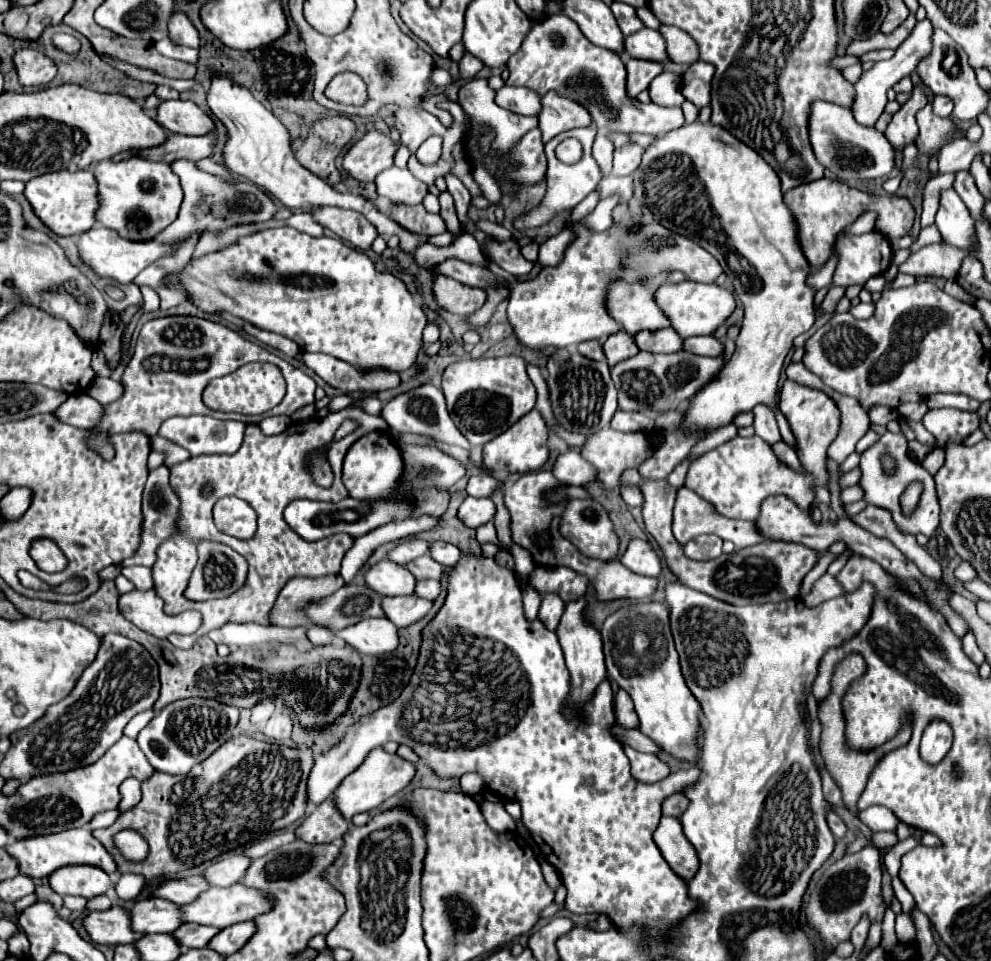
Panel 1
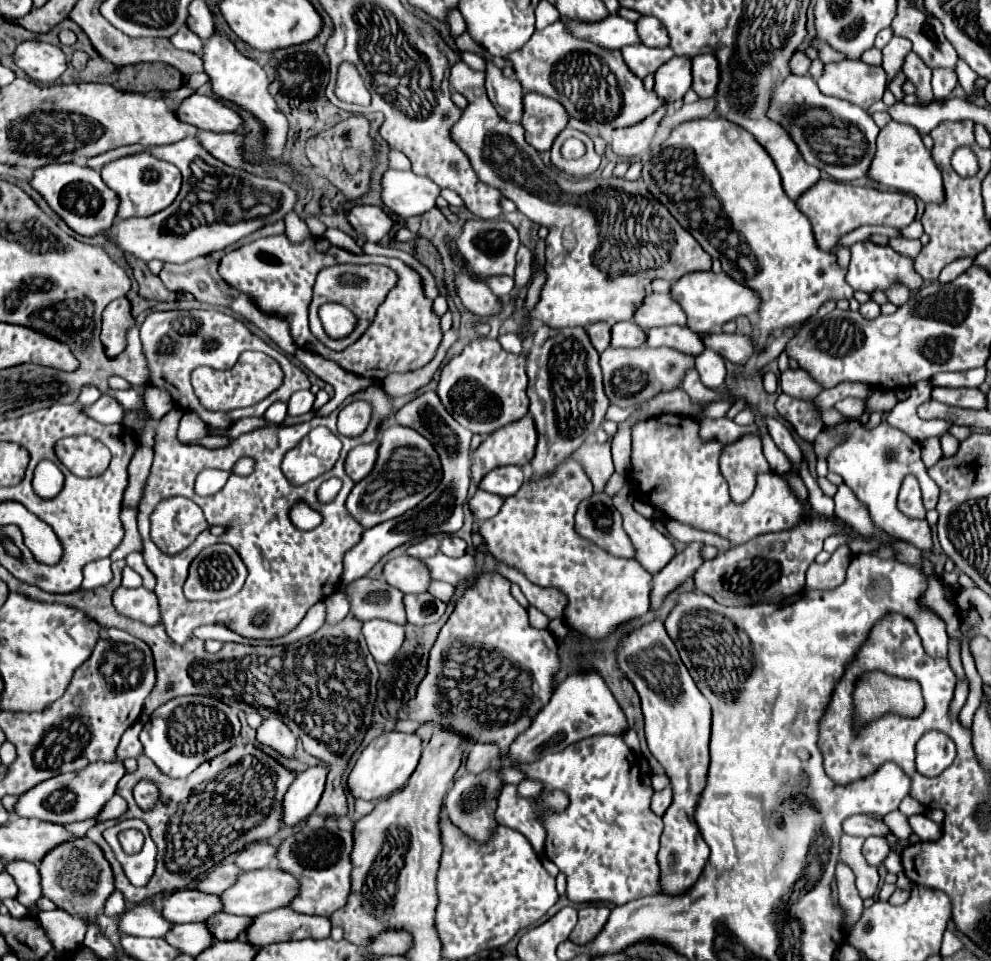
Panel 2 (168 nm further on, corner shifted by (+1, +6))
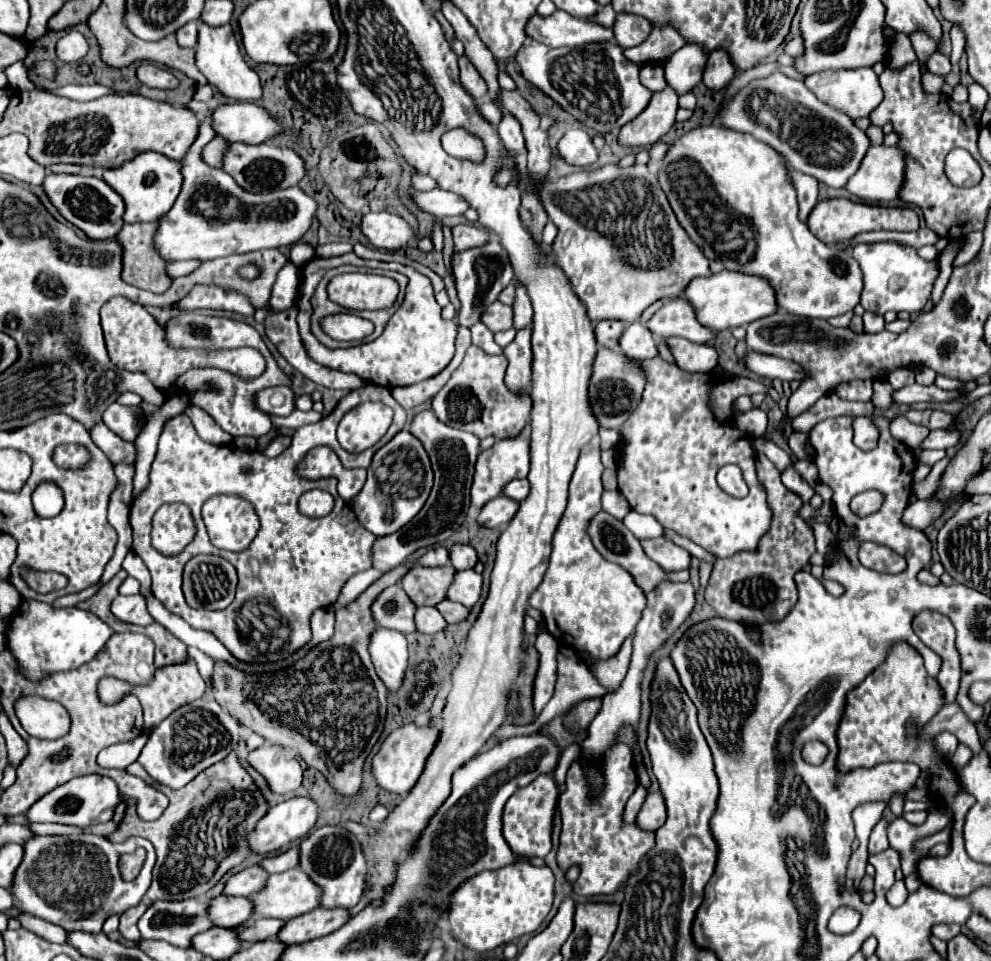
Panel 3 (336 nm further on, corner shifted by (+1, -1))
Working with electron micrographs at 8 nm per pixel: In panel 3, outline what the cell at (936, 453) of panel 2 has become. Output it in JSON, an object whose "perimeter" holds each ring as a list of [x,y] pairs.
{"perimeter":[[[930,431],[930,435],[924,439],[922,447],[916,451],[916,455],[922,451],[922,449],[950,449],[950,447],[956,447],[960,443],[960,431]]]}

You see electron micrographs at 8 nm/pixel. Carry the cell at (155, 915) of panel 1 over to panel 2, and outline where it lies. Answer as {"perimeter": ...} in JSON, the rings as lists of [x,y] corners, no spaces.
{"perimeter":[[[200,890],[174,892],[162,900],[166,900],[166,916],[170,916],[174,924],[204,922],[224,910],[218,894],[206,894]]]}

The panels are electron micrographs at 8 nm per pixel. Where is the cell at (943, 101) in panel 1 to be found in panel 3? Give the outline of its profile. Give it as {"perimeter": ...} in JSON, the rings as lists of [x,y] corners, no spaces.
{"perimeter":[[[934,51],[934,53],[932,53],[932,57],[928,59],[926,67],[928,67],[928,71],[930,71],[930,73],[942,75],[942,77],[946,77],[946,75],[950,73],[950,69],[952,69],[952,65],[950,65],[948,57],[946,57],[946,55],[940,55],[938,51]]]}

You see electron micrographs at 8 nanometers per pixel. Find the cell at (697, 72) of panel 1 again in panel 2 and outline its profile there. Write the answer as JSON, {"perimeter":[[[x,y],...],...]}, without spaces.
{"perimeter":[[[700,54],[692,58],[692,90],[700,98],[710,98],[716,94],[718,82],[720,82],[720,70],[718,60],[714,54]]]}

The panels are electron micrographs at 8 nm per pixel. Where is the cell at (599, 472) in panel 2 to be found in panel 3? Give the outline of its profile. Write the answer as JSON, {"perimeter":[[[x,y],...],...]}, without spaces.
{"perimeter":[[[604,491],[602,493],[602,509],[616,519],[624,519],[624,515],[630,511],[630,505],[620,495],[620,491]]]}

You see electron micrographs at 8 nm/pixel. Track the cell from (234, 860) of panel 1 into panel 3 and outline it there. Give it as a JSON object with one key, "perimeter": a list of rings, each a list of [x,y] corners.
{"perimeter":[[[290,847],[288,851],[274,855],[274,857],[264,857],[258,863],[266,873],[282,873],[298,865],[298,847]]]}

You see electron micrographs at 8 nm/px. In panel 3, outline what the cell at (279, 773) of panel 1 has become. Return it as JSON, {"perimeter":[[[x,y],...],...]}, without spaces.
{"perimeter":[[[230,753],[222,763],[208,767],[206,771],[202,771],[202,775],[196,775],[186,787],[178,791],[160,785],[156,779],[150,779],[150,775],[146,775],[146,769],[140,763],[132,763],[126,771],[132,771],[134,775],[142,777],[152,787],[166,793],[166,797],[170,799],[170,805],[166,807],[162,817],[152,823],[140,821],[136,815],[136,803],[124,799],[126,815],[118,829],[108,837],[112,843],[120,843],[126,837],[140,835],[152,841],[158,853],[158,861],[154,865],[154,879],[148,893],[136,907],[130,907],[120,915],[118,931],[124,935],[124,939],[140,941],[140,931],[136,923],[156,899],[178,901],[202,897],[232,867],[240,865],[252,853],[246,839],[250,831],[254,831],[256,823],[268,813],[270,805],[258,785],[248,775],[248,771],[240,765],[236,753]]]}

